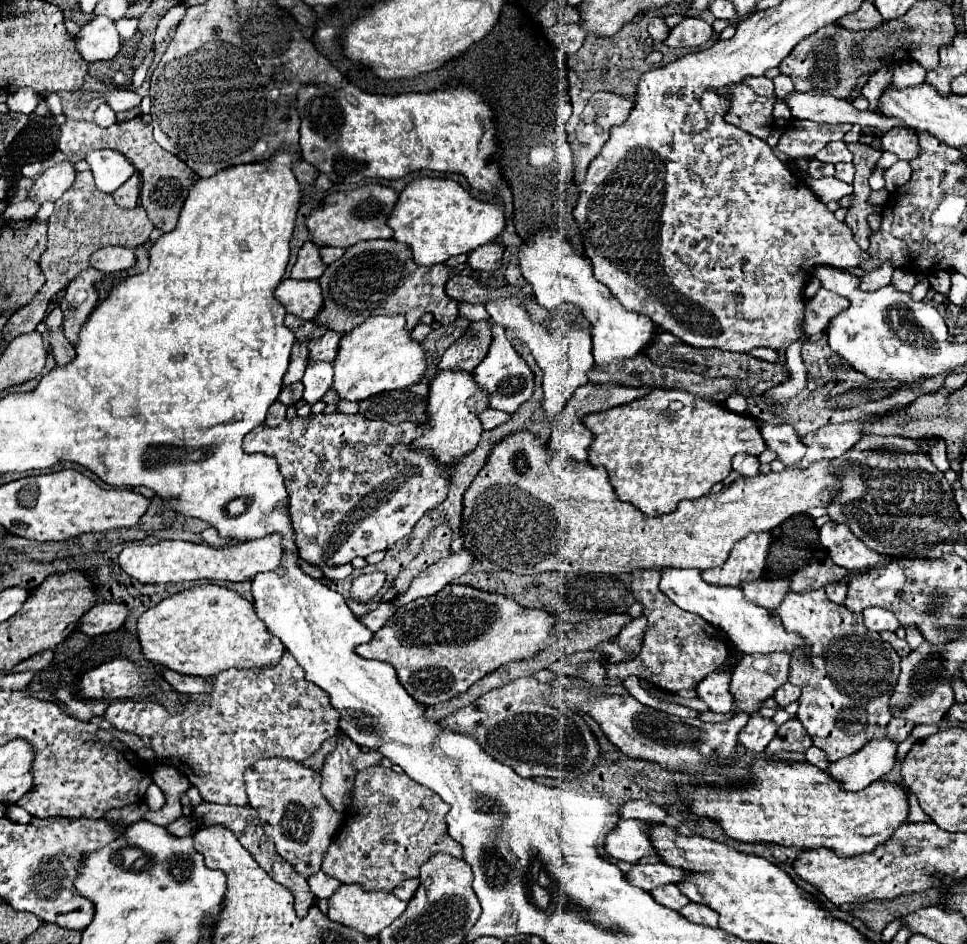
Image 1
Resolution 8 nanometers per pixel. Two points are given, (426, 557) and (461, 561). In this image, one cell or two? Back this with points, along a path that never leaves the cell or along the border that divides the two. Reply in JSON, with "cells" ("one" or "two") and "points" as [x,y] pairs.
{"cells":"two","points":[[397,595],[402,595],[402,592],[406,592],[414,578],[417,578],[430,566],[443,560],[443,557],[450,555],[451,551]]}

